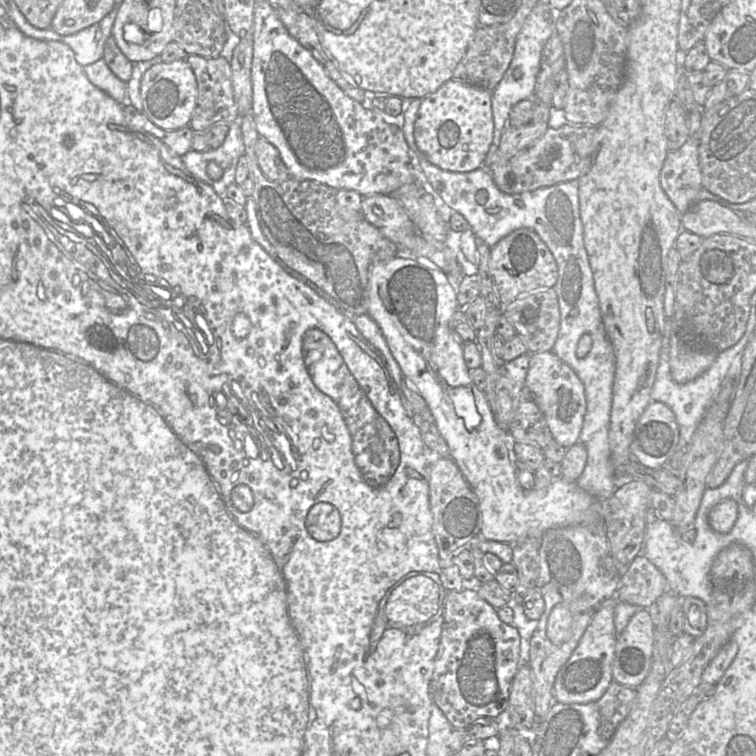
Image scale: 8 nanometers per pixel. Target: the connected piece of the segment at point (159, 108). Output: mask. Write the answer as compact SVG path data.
M186 60L155 64L144 73L140 84L140 94L142 111L155 125L165 130L187 127L198 95L196 77Z

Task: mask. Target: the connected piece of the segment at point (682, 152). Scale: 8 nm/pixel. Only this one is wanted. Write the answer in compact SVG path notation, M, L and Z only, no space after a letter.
M698 137L689 138L679 149L669 151L660 172L660 185L681 214L695 204L697 194L703 189L698 144Z

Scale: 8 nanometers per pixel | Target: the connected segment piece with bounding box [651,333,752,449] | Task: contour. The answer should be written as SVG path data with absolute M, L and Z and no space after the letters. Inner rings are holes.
M745 333L744 337L734 346L717 353L715 360L706 371L697 378L684 384L675 382L671 376L669 365L669 344L665 344L661 351L656 379L651 391L651 398L655 402L666 404L674 412L680 431L680 441L677 449L686 449L686 442L690 442L693 433L702 421L707 410L714 402L735 357L744 351L751 337L750 333Z

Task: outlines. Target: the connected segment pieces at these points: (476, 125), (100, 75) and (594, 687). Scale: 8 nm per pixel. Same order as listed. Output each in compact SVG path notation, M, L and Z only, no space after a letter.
M454 79L422 99L414 126L419 151L447 171L469 172L483 166L494 135L492 91Z
M104 59L83 66L89 81L104 93L123 105L127 103L126 83L120 80L108 67Z
M615 598L605 600L594 613L577 647L556 675L553 695L557 703L587 704L600 699L613 681L612 664L618 635L614 625Z

